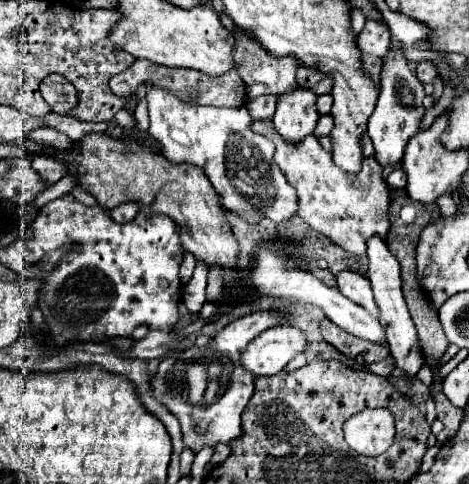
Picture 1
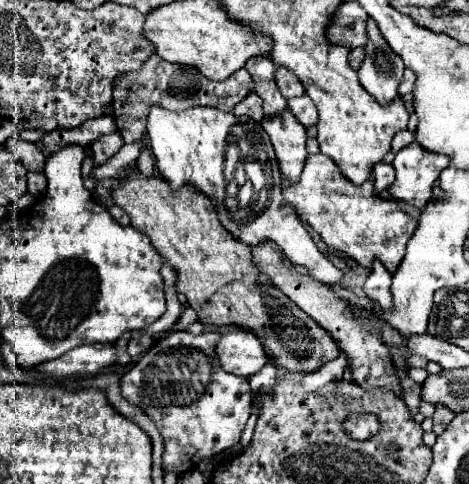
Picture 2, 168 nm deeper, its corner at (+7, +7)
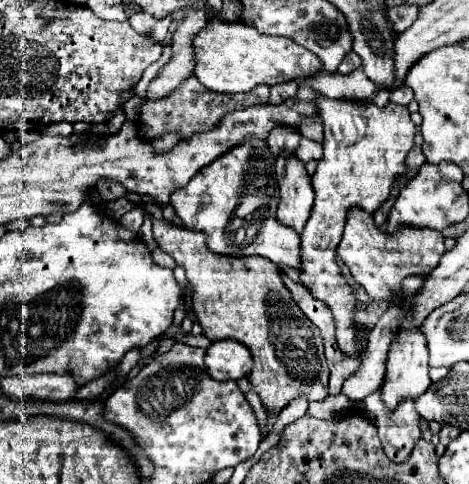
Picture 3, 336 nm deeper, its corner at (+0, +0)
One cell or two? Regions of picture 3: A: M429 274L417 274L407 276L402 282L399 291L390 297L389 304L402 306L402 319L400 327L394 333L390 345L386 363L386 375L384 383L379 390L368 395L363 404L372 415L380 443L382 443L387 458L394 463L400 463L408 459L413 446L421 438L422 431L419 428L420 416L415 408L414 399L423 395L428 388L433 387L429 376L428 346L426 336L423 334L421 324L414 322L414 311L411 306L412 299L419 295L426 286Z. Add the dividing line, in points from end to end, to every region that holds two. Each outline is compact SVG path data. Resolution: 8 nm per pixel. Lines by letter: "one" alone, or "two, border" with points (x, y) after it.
A: two, border (381, 387), (381, 398), (388, 409), (393, 409), (404, 398), (410, 397), (413, 399)

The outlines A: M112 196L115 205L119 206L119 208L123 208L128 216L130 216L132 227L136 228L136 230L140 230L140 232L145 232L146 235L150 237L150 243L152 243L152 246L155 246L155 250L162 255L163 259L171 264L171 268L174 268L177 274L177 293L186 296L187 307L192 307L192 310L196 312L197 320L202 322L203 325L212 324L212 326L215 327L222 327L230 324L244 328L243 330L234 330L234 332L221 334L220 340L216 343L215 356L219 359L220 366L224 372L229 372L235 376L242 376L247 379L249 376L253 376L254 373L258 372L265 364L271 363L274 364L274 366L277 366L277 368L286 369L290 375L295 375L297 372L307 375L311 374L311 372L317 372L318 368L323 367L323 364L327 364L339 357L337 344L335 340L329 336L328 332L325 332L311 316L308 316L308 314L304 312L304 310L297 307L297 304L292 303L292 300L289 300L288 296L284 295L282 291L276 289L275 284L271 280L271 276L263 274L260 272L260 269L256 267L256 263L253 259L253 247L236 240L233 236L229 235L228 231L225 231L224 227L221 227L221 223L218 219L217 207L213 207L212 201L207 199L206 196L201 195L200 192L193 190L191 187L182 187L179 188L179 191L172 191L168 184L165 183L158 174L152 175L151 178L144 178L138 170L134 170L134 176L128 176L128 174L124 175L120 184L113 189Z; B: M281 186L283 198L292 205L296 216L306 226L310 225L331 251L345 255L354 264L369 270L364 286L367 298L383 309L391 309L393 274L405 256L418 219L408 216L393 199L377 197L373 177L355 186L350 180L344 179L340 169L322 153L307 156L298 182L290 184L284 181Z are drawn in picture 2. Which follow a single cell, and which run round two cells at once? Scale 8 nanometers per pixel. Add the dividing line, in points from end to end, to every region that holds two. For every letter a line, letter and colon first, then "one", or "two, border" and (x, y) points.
A: two, border (244, 330), (250, 330), (260, 340), (269, 362)
B: two, border (369, 271), (371, 265), (377, 259), (392, 275)

